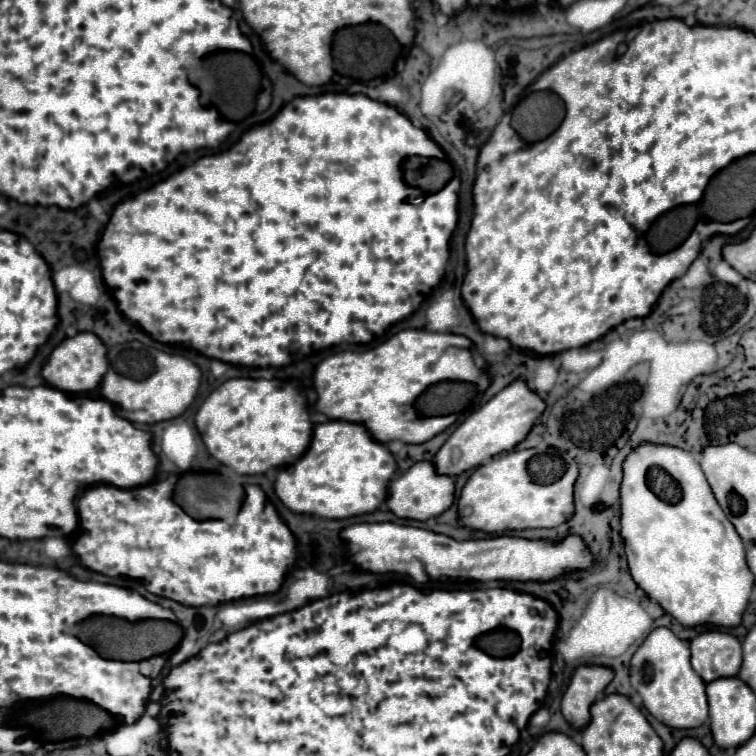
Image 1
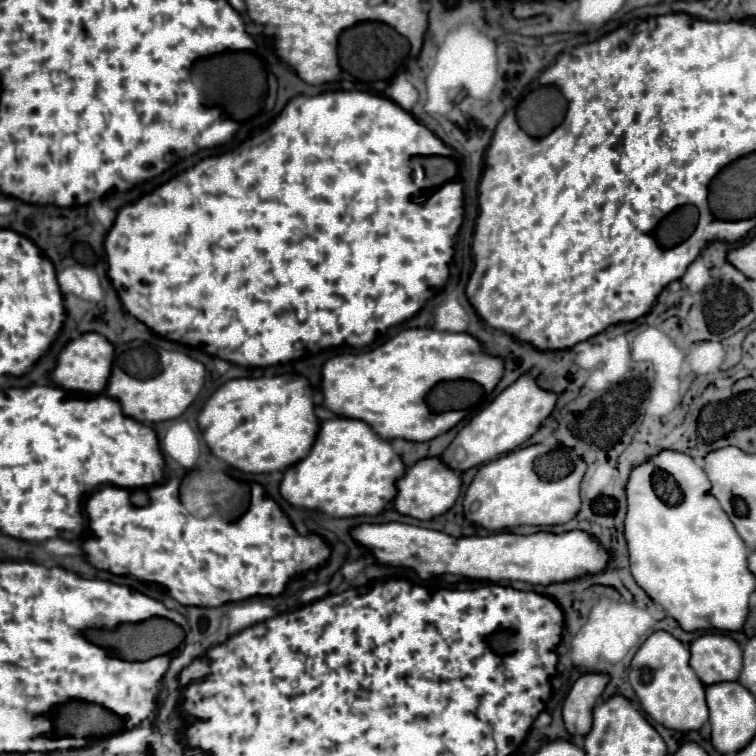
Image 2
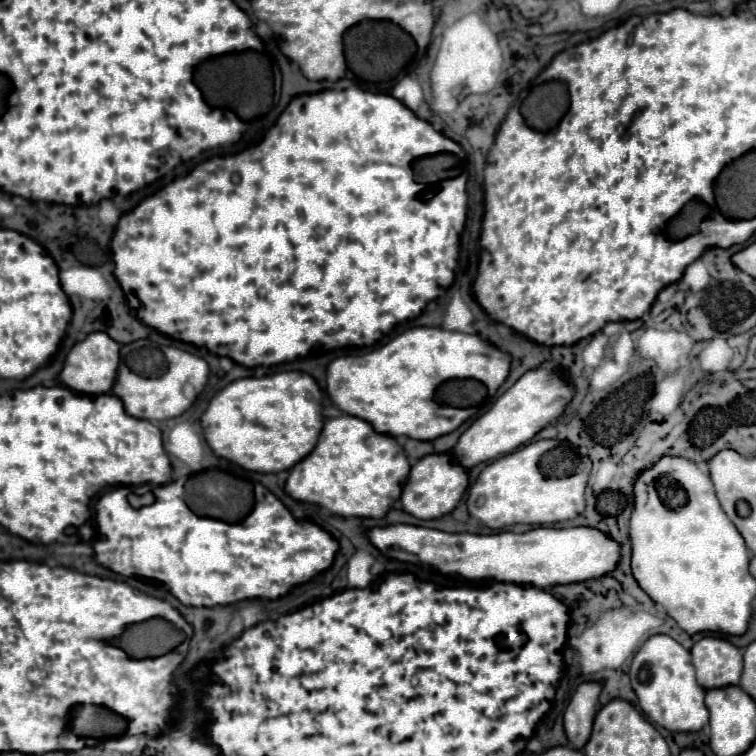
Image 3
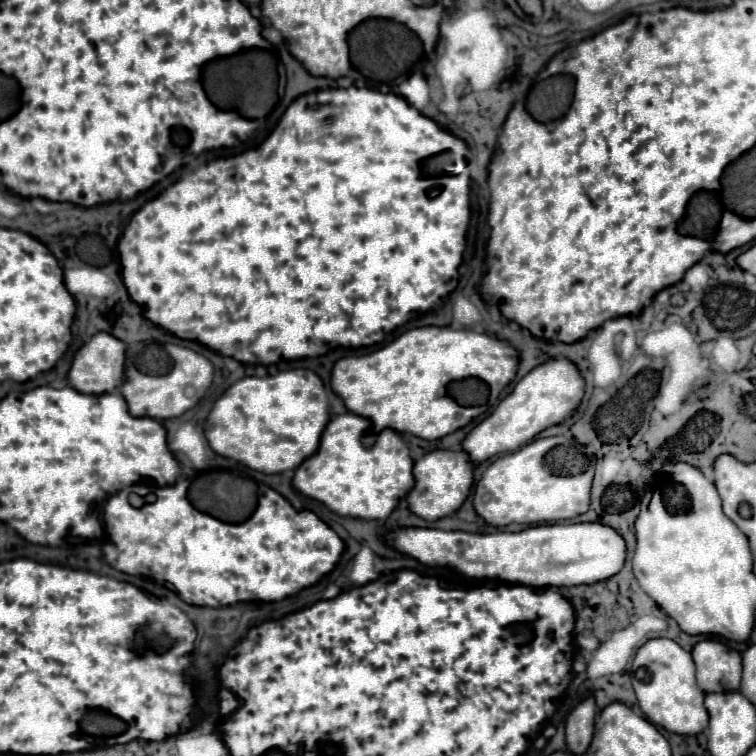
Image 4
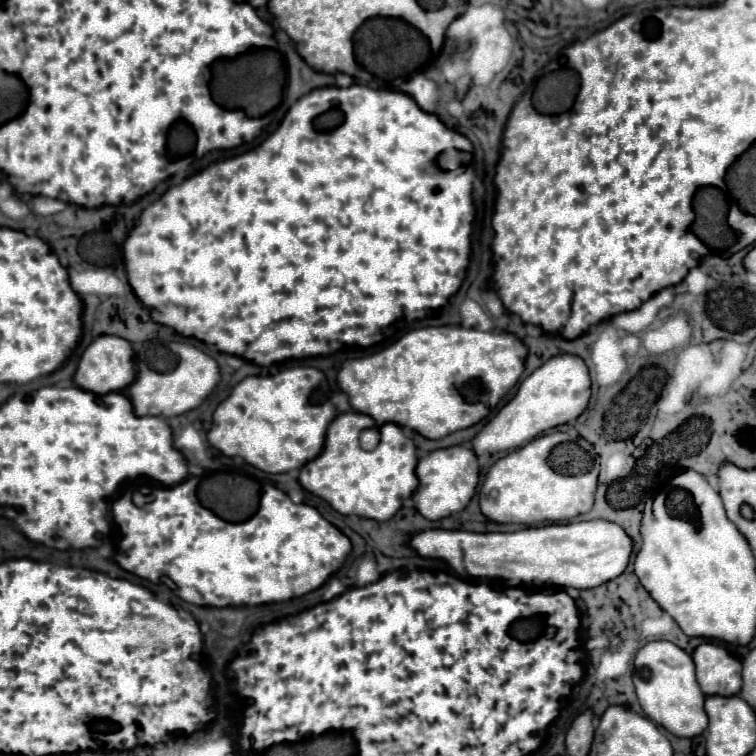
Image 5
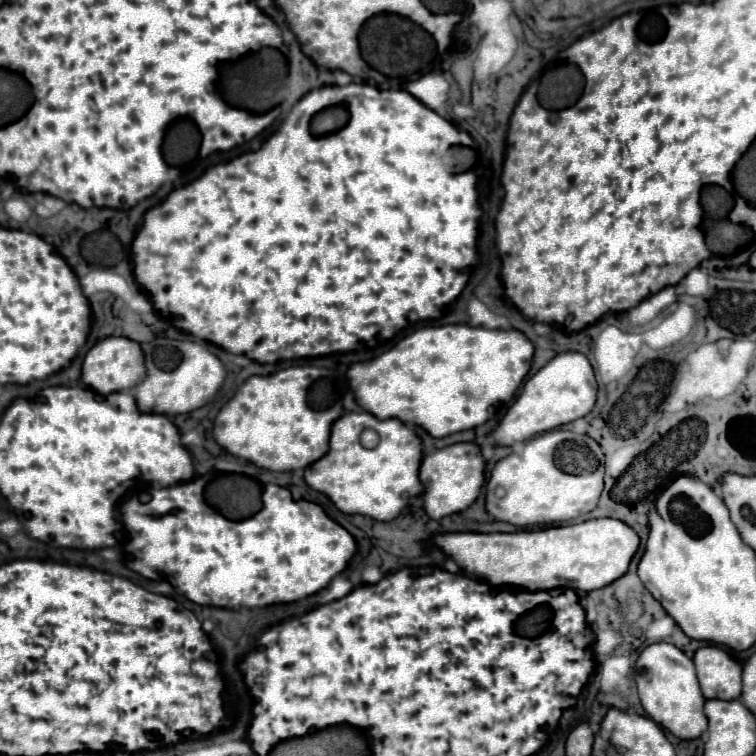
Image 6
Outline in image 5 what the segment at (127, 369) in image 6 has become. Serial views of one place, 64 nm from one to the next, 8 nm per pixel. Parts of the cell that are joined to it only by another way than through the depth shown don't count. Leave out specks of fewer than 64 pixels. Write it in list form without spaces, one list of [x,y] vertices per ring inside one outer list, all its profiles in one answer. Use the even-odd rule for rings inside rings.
[[[100,336],[96,338],[82,354],[74,382],[88,390],[88,392],[96,392],[96,394],[108,394],[108,392],[122,392],[126,390],[134,378],[136,378],[136,368],[134,368],[134,350],[132,344],[124,338],[118,336]]]

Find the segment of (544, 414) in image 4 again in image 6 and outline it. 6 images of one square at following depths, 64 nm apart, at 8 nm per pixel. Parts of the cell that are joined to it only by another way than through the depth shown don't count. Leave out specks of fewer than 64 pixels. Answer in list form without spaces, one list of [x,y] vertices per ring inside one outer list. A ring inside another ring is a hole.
[[[562,352],[524,384],[518,400],[512,404],[508,414],[502,418],[502,422],[496,426],[486,442],[512,446],[514,442],[524,442],[536,434],[574,422],[590,414],[596,404],[596,396],[598,384],[588,358],[582,352]]]

